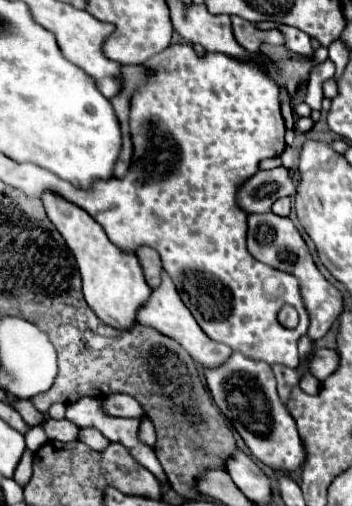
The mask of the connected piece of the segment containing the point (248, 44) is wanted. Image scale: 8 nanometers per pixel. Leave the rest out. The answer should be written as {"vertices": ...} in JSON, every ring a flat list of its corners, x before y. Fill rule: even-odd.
{"vertices":[[232,17,232,29,234,29,234,37,240,41,240,45,248,53,258,51,262,43,270,43,270,45,282,43,282,37,278,37,278,33,274,33,274,29,260,31,250,21,246,21,242,17]]}

